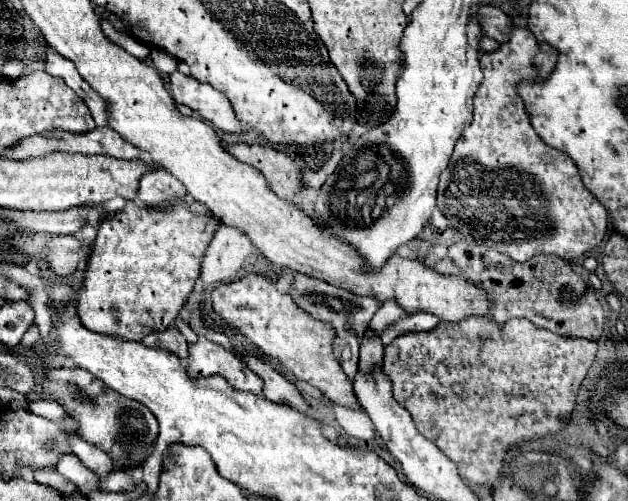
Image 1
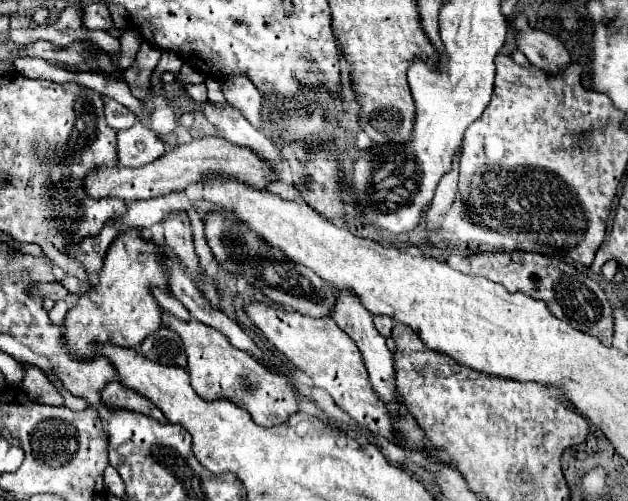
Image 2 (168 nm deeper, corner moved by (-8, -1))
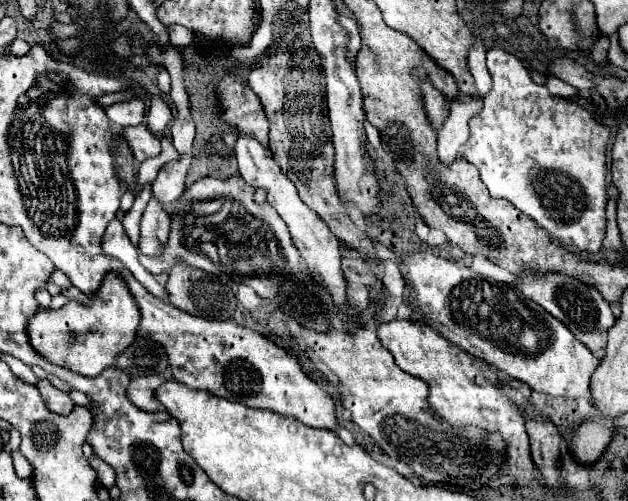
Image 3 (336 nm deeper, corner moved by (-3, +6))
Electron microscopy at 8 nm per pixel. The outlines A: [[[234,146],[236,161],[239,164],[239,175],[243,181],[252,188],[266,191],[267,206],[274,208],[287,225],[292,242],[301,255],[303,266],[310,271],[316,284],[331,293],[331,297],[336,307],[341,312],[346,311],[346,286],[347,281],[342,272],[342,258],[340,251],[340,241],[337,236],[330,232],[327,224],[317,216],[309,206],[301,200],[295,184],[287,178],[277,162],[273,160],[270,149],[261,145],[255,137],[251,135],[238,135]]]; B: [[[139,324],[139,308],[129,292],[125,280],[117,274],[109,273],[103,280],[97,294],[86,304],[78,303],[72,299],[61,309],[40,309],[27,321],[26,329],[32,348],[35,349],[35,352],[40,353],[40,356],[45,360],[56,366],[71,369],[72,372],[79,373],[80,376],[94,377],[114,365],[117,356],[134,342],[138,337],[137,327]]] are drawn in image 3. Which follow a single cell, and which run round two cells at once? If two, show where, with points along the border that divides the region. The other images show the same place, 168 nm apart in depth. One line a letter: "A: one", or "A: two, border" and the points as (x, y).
A: one
B: one

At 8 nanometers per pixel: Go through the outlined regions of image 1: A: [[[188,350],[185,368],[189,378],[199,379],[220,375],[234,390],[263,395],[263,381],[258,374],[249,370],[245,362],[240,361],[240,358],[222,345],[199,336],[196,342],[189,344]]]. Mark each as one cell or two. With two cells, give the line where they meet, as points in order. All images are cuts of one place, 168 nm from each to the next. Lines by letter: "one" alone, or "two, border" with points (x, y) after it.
A: one

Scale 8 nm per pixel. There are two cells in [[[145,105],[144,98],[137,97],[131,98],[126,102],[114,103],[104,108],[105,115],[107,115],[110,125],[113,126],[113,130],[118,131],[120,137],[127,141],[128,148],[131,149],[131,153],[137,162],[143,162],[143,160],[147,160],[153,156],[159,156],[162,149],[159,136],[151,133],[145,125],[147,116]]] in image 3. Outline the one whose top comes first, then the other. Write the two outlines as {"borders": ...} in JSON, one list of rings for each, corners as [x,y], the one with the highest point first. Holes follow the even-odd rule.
{"borders":[[[[131,98],[126,102],[114,103],[104,108],[113,130],[118,131],[131,126],[140,126],[146,121],[144,98]]],[[[145,124],[123,128],[118,132],[120,137],[127,141],[128,148],[137,162],[159,156],[162,149],[160,138],[151,133]]]]}

